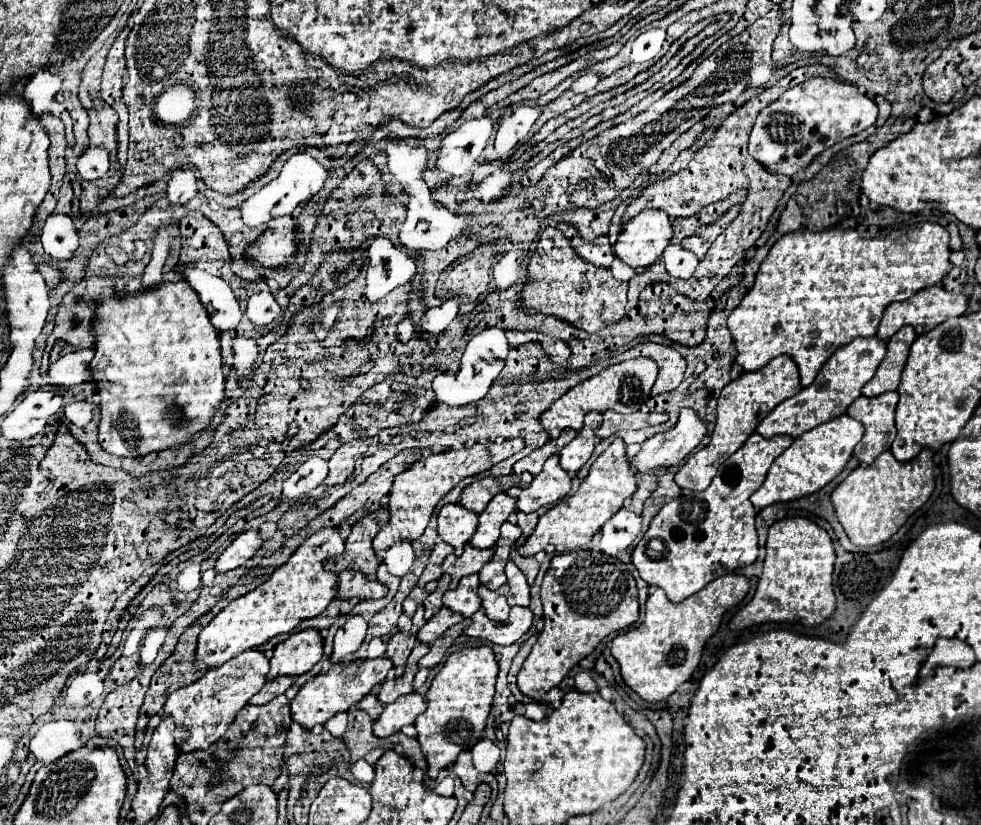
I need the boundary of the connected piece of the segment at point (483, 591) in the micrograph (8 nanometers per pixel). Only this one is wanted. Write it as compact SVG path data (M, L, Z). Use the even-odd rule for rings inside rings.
M480 585L478 587L478 595L482 599L482 609L484 609L484 613L486 613L488 619L498 621L498 623L506 621L506 615L510 611L510 607L506 603L506 595L508 595L508 587L506 585L500 587L500 589L496 589L496 591L490 591L488 587Z

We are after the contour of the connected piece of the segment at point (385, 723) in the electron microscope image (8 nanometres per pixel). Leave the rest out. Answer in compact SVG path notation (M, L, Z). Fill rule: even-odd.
M418 693L398 697L394 703L386 705L380 719L374 721L374 735L388 737L398 733L404 725L412 725L420 713L426 711L426 699Z

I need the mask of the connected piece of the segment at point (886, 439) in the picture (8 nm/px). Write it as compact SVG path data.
M888 391L878 397L858 397L848 407L846 413L858 419L866 429L862 441L854 449L854 455L856 459L860 459L860 463L870 465L880 453L890 449L896 437L896 427L894 427L896 403L898 403L898 393Z

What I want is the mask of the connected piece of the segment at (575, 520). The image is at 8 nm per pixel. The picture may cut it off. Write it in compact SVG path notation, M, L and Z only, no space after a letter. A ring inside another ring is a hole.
M614 439L614 443L592 463L588 477L582 481L580 489L570 495L564 497L556 507L548 509L534 533L526 539L526 543L518 549L518 553L522 557L532 557L538 551L544 551L548 545L562 545L566 551L574 551L574 549L584 549L594 533L598 533L602 529L602 525L616 513L620 511L620 507L624 505L626 499L630 499L636 491L636 477L630 471L630 463L626 459L626 445L622 439Z

